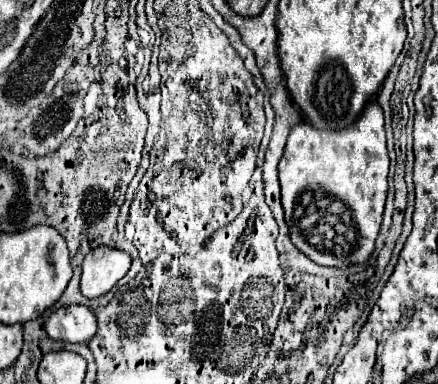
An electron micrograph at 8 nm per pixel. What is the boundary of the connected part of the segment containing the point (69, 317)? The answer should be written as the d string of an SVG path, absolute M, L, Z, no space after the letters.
M66 306L52 312L46 322L46 334L56 342L88 342L96 334L96 318L84 306Z

